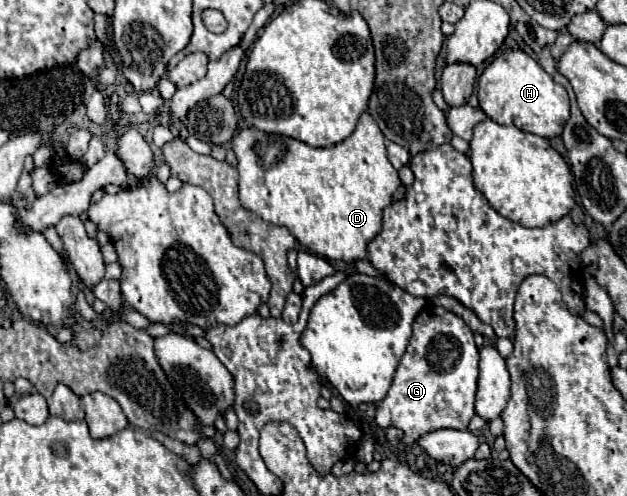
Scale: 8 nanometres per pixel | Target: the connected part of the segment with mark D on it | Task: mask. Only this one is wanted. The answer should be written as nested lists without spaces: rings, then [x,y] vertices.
[[[363,113],[359,117],[357,129],[353,131],[353,135],[349,139],[345,139],[345,141],[333,145],[333,147],[327,147],[327,149],[315,149],[315,147],[305,145],[303,141],[291,139],[291,137],[283,137],[283,135],[271,135],[271,133],[259,131],[259,129],[243,129],[243,131],[239,131],[233,137],[233,151],[235,151],[237,159],[239,159],[239,165],[237,165],[237,171],[239,171],[239,199],[241,199],[241,203],[243,203],[243,207],[247,211],[253,211],[255,215],[259,215],[267,223],[287,227],[291,231],[291,235],[301,243],[301,247],[305,247],[307,251],[311,251],[315,255],[321,255],[321,257],[327,257],[327,259],[333,259],[333,261],[347,261],[347,263],[353,263],[353,261],[359,261],[359,259],[367,259],[367,245],[381,231],[381,225],[383,225],[383,209],[391,205],[391,197],[401,185],[397,169],[387,159],[385,137],[383,137],[381,129],[377,127],[377,123],[371,119],[369,113]]]

